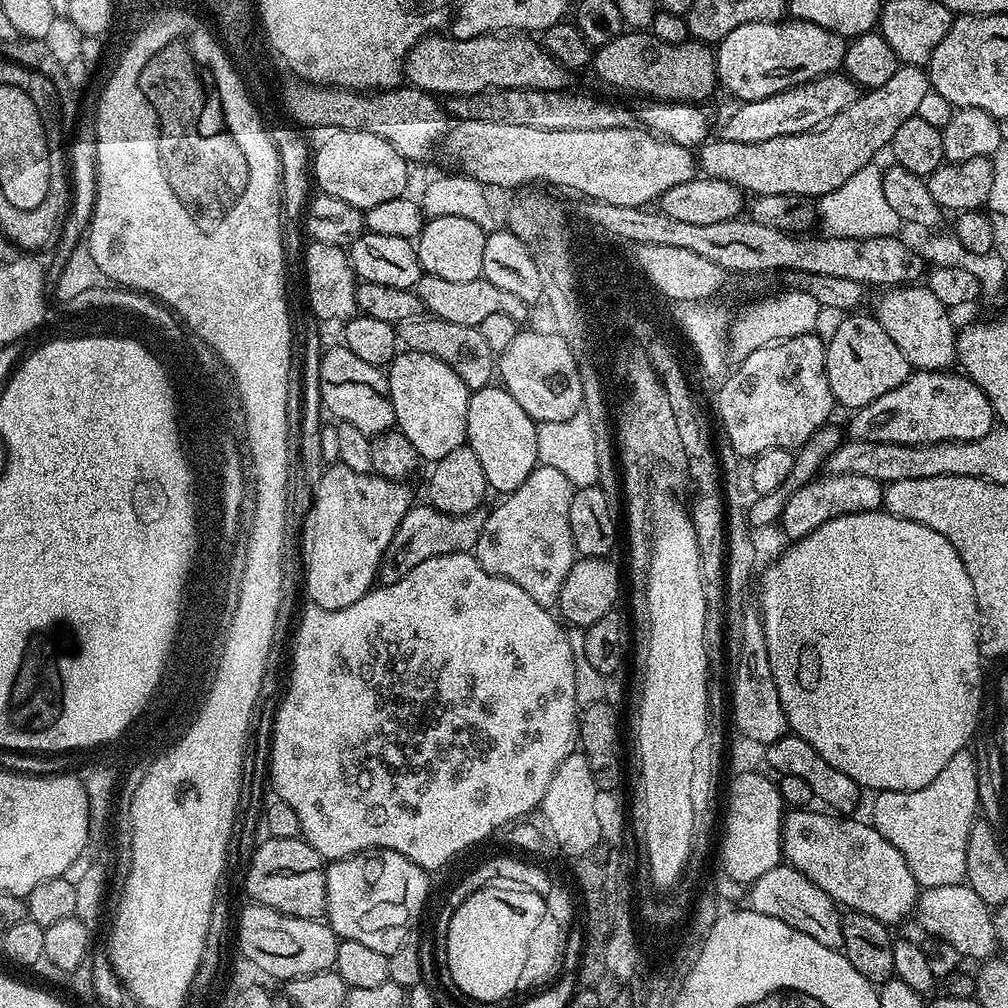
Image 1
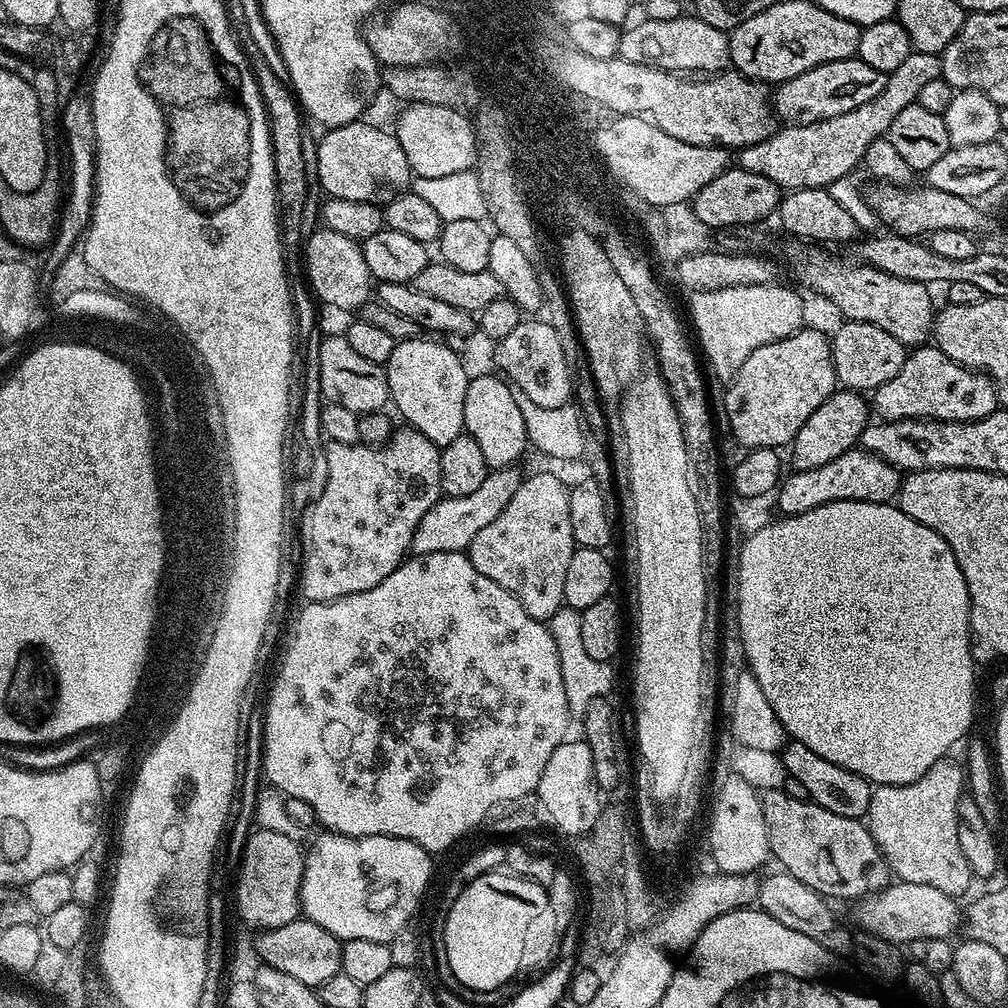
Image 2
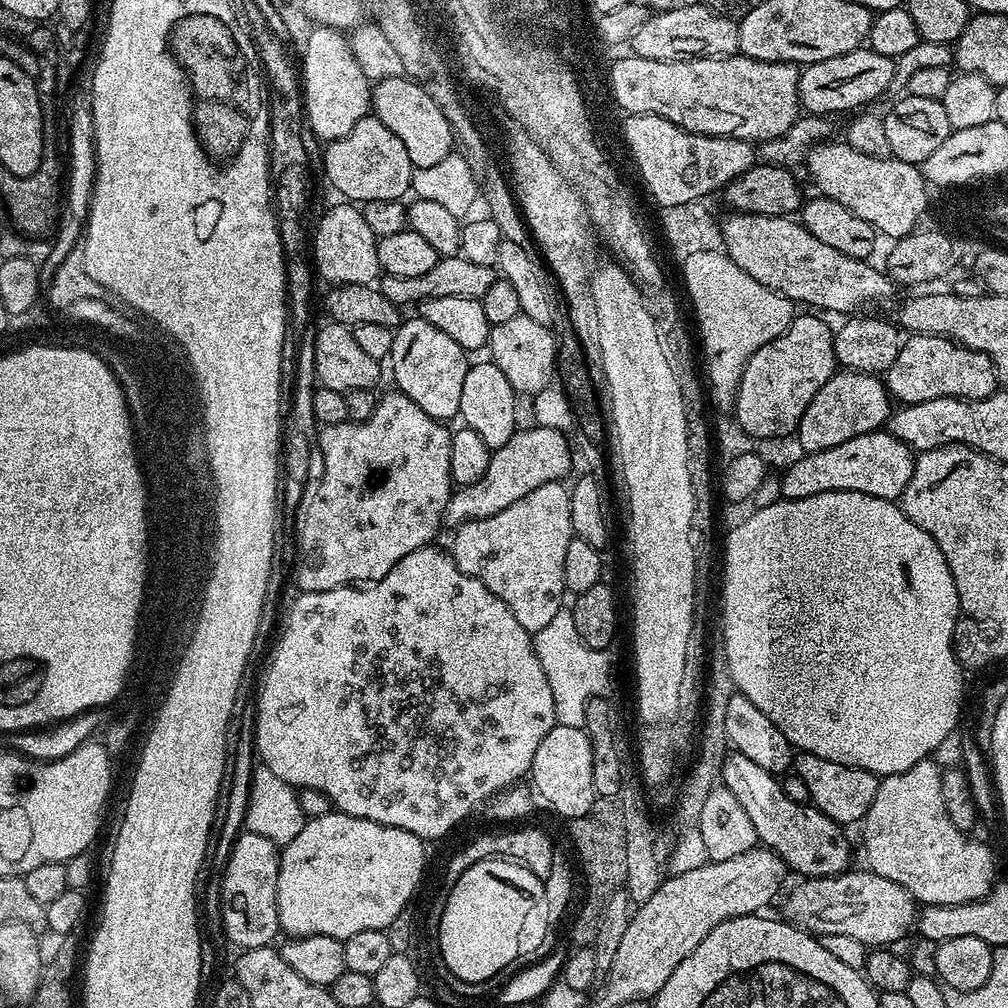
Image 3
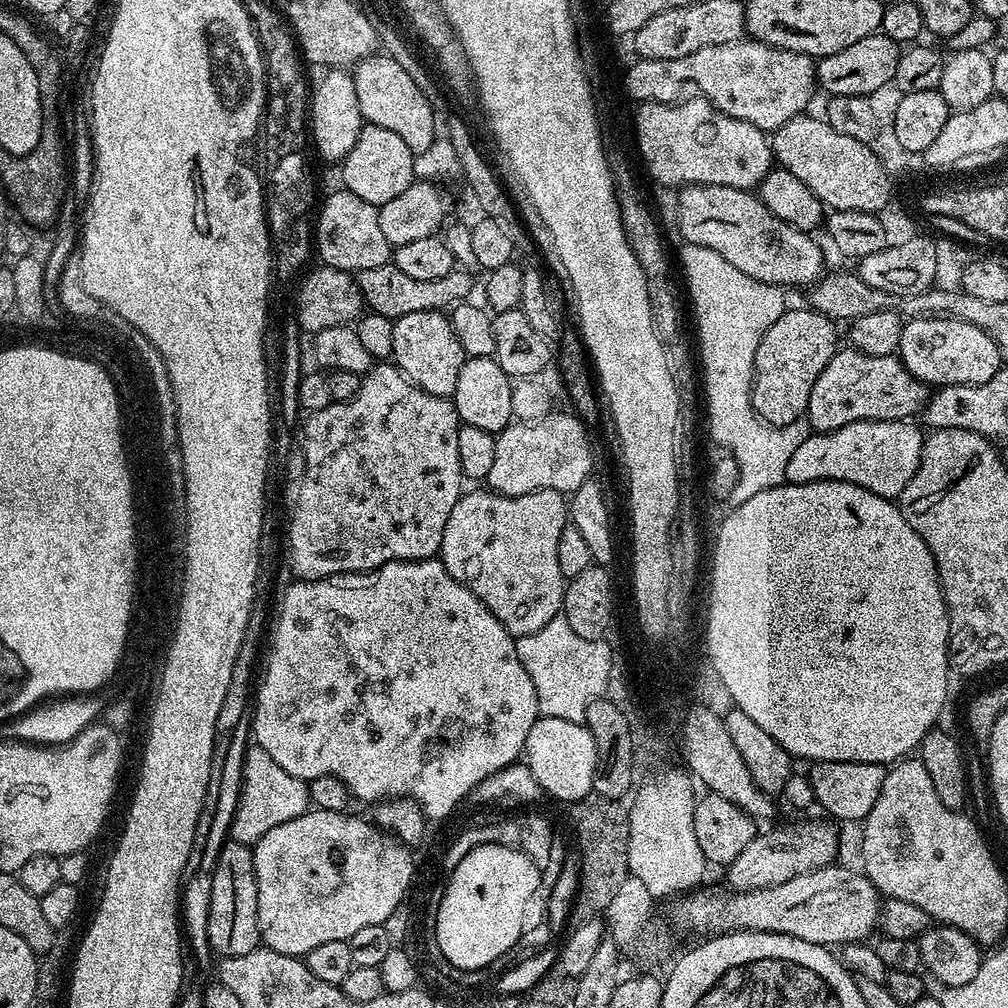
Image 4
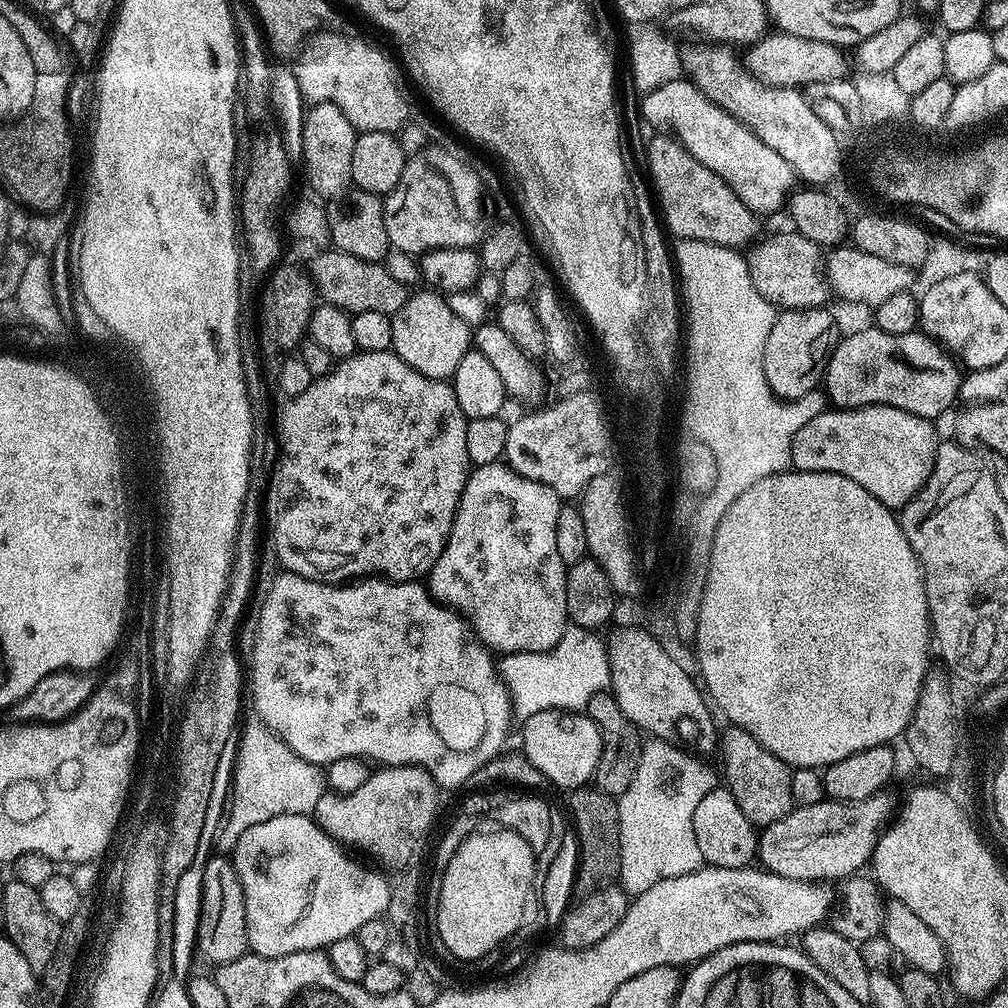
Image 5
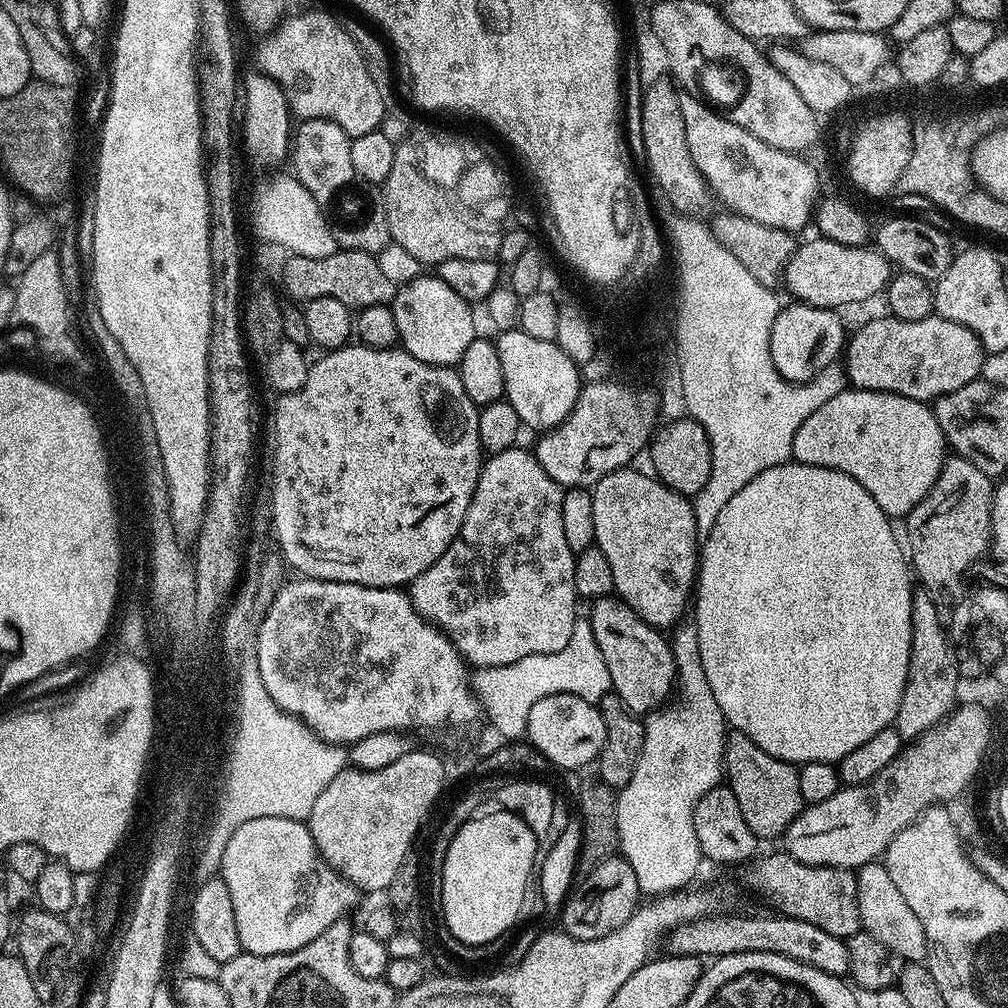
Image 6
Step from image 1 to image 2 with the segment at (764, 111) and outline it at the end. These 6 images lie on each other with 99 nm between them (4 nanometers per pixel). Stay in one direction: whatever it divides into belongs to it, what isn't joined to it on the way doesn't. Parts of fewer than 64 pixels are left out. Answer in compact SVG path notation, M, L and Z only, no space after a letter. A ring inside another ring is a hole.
M859 58L826 62L822 66L806 70L806 74L798 74L784 81L775 89L774 116L784 126L838 118L838 114L846 114L846 110L855 110L856 107L870 102L870 98L881 92L887 81L885 73L874 70L874 67L868 66Z

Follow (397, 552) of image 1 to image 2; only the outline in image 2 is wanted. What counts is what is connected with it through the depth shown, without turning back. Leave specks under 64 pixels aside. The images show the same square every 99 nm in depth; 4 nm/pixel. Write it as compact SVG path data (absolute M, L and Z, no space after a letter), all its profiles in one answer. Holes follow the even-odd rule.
M513 466L489 471L486 482L482 482L482 486L474 490L474 494L444 496L437 500L434 506L430 506L430 510L426 510L422 522L418 522L418 530L414 530L411 551L421 556L431 552L467 550L474 542L474 538L478 538L482 526L490 526L490 522L494 522L494 518L498 518L498 514L506 510L510 498L514 498L522 479L522 472L518 469L519 467Z

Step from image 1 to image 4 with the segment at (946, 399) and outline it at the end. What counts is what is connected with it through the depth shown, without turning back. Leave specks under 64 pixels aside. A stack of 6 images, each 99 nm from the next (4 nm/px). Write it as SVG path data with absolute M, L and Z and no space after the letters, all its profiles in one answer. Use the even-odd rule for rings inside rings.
M950 316L909 319L902 330L898 357L914 378L931 386L990 382L990 378L1002 370L1000 351L994 338L970 322Z

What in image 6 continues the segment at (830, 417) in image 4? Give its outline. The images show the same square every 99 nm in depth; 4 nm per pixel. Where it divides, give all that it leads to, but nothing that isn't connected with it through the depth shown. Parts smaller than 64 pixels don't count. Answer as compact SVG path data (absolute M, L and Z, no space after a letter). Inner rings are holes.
M935 314L918 322L881 316L855 333L844 352L847 381L856 388L897 393L924 403L977 379L986 359L983 344L968 327Z

